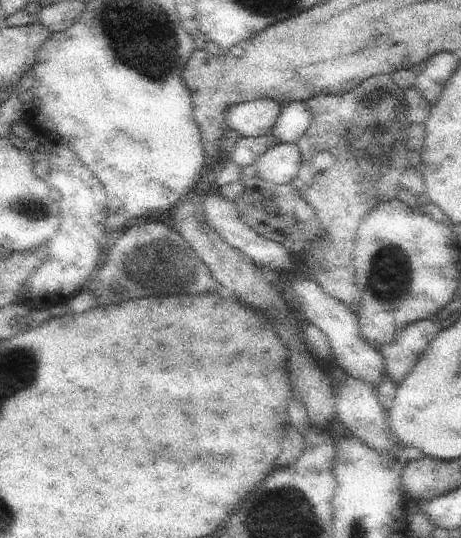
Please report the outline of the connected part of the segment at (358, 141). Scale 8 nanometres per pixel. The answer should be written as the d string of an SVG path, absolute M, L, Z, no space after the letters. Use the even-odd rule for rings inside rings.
M386 73L367 78L361 84L360 90L350 90L346 94L318 94L306 101L313 117L308 130L296 142L301 152L301 167L292 183L276 184L255 175L243 181L244 192L234 200L242 220L264 238L276 240L292 252L302 252L314 244L312 250L302 256L302 262L320 286L356 316L362 302L353 261L358 227L374 206L397 197L398 185L413 157L407 139L411 122L407 115L405 89L398 87ZM322 150L334 156L334 164L326 172L316 172L313 162Z

